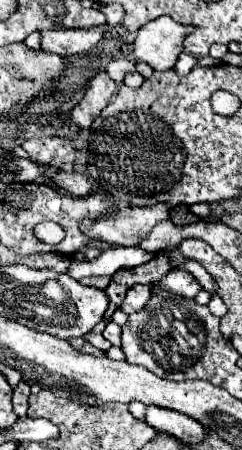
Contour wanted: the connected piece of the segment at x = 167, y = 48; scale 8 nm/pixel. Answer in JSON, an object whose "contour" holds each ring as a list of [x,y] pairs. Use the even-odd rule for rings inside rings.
{"contour":[[[160,16],[138,30],[134,56],[150,64],[154,70],[170,70],[176,64],[178,54],[184,50],[182,42],[190,30],[190,26],[182,26],[170,16]]]}

